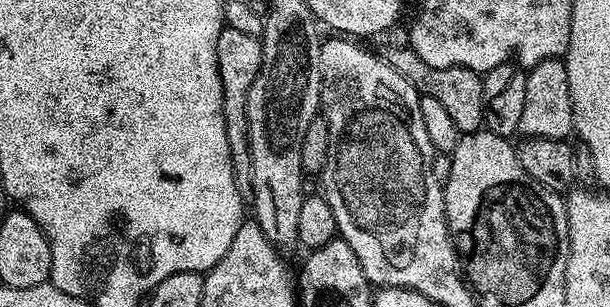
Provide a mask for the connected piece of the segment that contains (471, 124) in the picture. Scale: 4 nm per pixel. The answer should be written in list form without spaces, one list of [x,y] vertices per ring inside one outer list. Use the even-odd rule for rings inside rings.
[[[408,45],[393,47],[387,52],[389,64],[395,68],[420,96],[435,97],[447,109],[451,121],[455,121],[458,131],[468,133],[482,130],[485,122],[485,102],[483,101],[483,78],[478,72],[466,67],[448,67],[435,69],[435,65],[427,65],[423,57],[419,57]]]

